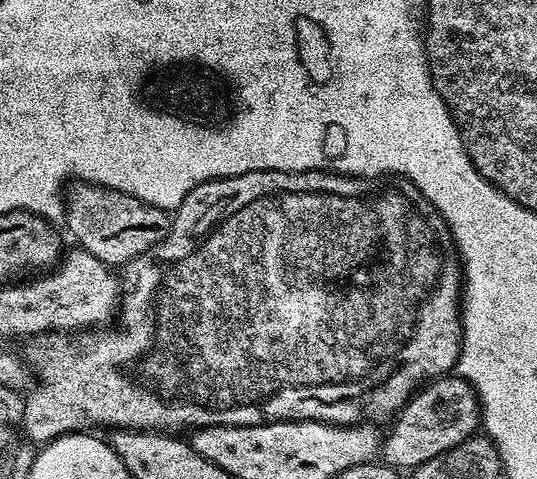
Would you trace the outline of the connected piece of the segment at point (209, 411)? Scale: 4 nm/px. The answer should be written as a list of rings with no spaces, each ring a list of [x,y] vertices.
[[[255,171],[255,172],[254,172],[254,173],[242,173],[242,174],[241,174],[241,175],[232,175],[232,176],[231,176],[231,177],[230,177],[230,178],[229,178],[229,179],[212,179],[212,180],[211,180],[211,181],[210,181],[210,182],[208,182],[208,183],[203,183],[203,184],[202,184],[202,185],[198,185],[198,186],[197,186],[197,187],[196,187],[196,188],[195,188],[195,189],[194,189],[194,190],[192,190],[192,191],[191,191],[191,193],[190,193],[190,194],[188,194],[188,196],[186,196],[186,198],[185,198],[185,199],[183,199],[183,200],[182,200],[182,201],[181,201],[181,202],[180,202],[180,204],[178,204],[178,206],[177,206],[177,207],[176,207],[176,208],[175,208],[175,211],[174,211],[174,214],[173,214],[173,215],[172,215],[172,216],[171,216],[171,220],[172,220],[172,228],[171,228],[171,229],[170,229],[170,233],[169,233],[169,234],[168,234],[168,236],[167,236],[167,237],[166,237],[166,238],[164,238],[164,240],[163,240],[163,241],[161,241],[161,242],[160,242],[160,243],[159,243],[159,244],[158,244],[158,245],[154,245],[154,246],[153,246],[153,247],[152,247],[152,248],[151,248],[151,249],[149,249],[149,251],[147,251],[147,252],[146,252],[146,253],[142,253],[142,254],[141,254],[141,255],[139,255],[139,256],[138,256],[138,257],[134,257],[134,258],[133,258],[133,259],[131,259],[131,260],[130,260],[130,262],[129,262],[129,263],[125,263],[125,264],[123,264],[123,267],[122,267],[122,270],[121,270],[121,271],[124,271],[124,272],[122,272],[122,273],[121,273],[121,272],[119,272],[119,275],[118,275],[118,278],[119,278],[119,280],[120,280],[120,282],[121,282],[121,284],[122,284],[122,298],[121,298],[121,301],[120,301],[120,306],[119,306],[119,308],[118,308],[118,323],[119,323],[119,319],[120,319],[120,327],[116,327],[116,326],[117,326],[117,325],[112,325],[112,326],[109,326],[109,327],[108,327],[108,328],[107,328],[107,329],[96,329],[96,330],[93,330],[93,331],[92,331],[92,332],[91,332],[91,333],[88,333],[88,334],[85,334],[85,335],[84,335],[84,336],[83,336],[83,337],[80,337],[80,338],[84,338],[84,337],[85,337],[85,339],[80,339],[80,340],[78,340],[78,341],[77,341],[77,343],[76,343],[76,344],[74,344],[74,343],[67,343],[67,341],[66,341],[66,340],[64,340],[64,339],[67,339],[67,338],[65,338],[65,336],[64,336],[64,335],[63,335],[63,334],[60,334],[60,333],[56,333],[56,334],[52,334],[52,333],[45,333],[45,334],[43,334],[43,335],[33,335],[33,336],[31,336],[31,338],[29,338],[29,339],[28,339],[28,340],[27,340],[27,342],[25,342],[25,343],[28,343],[28,344],[26,344],[26,345],[25,345],[25,347],[24,347],[24,351],[25,351],[25,352],[24,352],[24,351],[23,351],[23,354],[24,354],[24,355],[25,355],[25,356],[26,356],[26,363],[27,363],[27,366],[28,366],[28,367],[29,367],[29,368],[30,368],[30,371],[31,371],[31,374],[32,374],[32,371],[33,371],[33,373],[34,373],[34,374],[36,374],[36,379],[37,379],[37,381],[38,381],[38,382],[40,382],[40,384],[38,384],[38,385],[37,385],[37,387],[36,387],[36,388],[34,388],[34,389],[33,389],[33,391],[32,391],[32,392],[30,392],[30,391],[31,391],[31,390],[29,390],[29,391],[28,391],[28,392],[27,392],[27,394],[25,394],[25,395],[24,395],[24,418],[23,418],[23,420],[22,420],[22,428],[23,428],[23,427],[24,427],[24,435],[25,435],[25,437],[26,437],[26,438],[24,438],[24,439],[25,439],[25,440],[27,440],[27,442],[28,442],[28,443],[29,443],[29,444],[32,444],[32,445],[43,445],[43,444],[46,444],[46,443],[48,443],[48,442],[50,442],[50,441],[51,441],[51,439],[56,439],[56,438],[58,438],[58,437],[59,437],[59,436],[60,436],[60,435],[70,435],[70,434],[73,434],[73,433],[84,433],[84,432],[87,432],[87,431],[88,431],[88,430],[89,430],[89,429],[100,429],[100,428],[96,428],[96,427],[108,427],[108,428],[107,428],[107,429],[131,429],[131,430],[133,430],[133,431],[142,431],[142,430],[145,430],[145,431],[155,431],[155,432],[160,432],[160,433],[164,433],[164,432],[167,432],[167,431],[168,431],[168,430],[169,430],[169,429],[176,429],[176,428],[172,428],[172,427],[188,427],[188,428],[187,428],[187,429],[199,429],[199,428],[202,428],[202,427],[249,427],[249,426],[250,426],[250,425],[262,425],[262,424],[263,424],[263,423],[278,423],[278,422],[280,422],[280,420],[282,420],[282,419],[317,419],[317,421],[318,421],[318,422],[319,422],[319,423],[335,423],[335,424],[337,424],[337,425],[356,425],[356,424],[359,424],[359,423],[360,423],[360,422],[361,422],[361,420],[363,420],[363,419],[360,419],[360,418],[362,418],[362,417],[363,417],[363,415],[364,415],[364,414],[368,414],[368,415],[373,415],[373,417],[374,417],[374,418],[376,418],[376,419],[384,419],[384,418],[386,418],[386,417],[387,417],[387,415],[389,415],[389,417],[392,417],[392,416],[395,416],[395,415],[396,415],[396,414],[397,414],[397,412],[399,412],[399,410],[400,410],[400,408],[401,408],[401,407],[403,407],[403,406],[404,406],[404,404],[405,404],[405,403],[407,403],[407,402],[408,402],[408,400],[409,400],[409,399],[411,399],[411,398],[412,398],[412,396],[413,396],[413,394],[414,394],[414,392],[415,392],[415,391],[416,391],[416,390],[417,390],[417,388],[419,388],[419,387],[420,387],[420,386],[421,386],[421,385],[424,385],[424,384],[427,384],[427,383],[428,383],[428,382],[429,382],[429,381],[431,381],[431,380],[433,380],[433,379],[435,379],[435,378],[437,378],[437,377],[444,377],[444,376],[447,376],[447,375],[448,375],[448,374],[449,374],[449,372],[451,372],[451,371],[452,371],[452,370],[453,370],[453,368],[455,368],[455,365],[456,365],[456,362],[457,362],[457,361],[458,361],[458,357],[459,357],[459,356],[460,356],[460,313],[461,313],[461,310],[462,310],[462,264],[461,264],[461,262],[460,262],[460,260],[459,260],[459,258],[458,258],[458,252],[457,252],[457,250],[456,250],[456,244],[455,244],[455,243],[453,243],[453,241],[452,241],[452,234],[450,234],[450,232],[448,232],[448,225],[447,225],[447,223],[445,223],[445,222],[444,222],[444,219],[443,219],[443,217],[442,217],[442,216],[441,216],[441,215],[439,215],[439,214],[438,214],[438,213],[437,213],[437,211],[436,211],[436,207],[435,207],[435,206],[434,206],[434,204],[433,204],[433,203],[431,203],[431,201],[429,201],[429,200],[428,200],[428,199],[427,199],[427,198],[426,198],[426,197],[425,197],[425,196],[424,196],[424,194],[423,194],[423,193],[421,193],[421,191],[419,191],[419,190],[418,190],[418,189],[417,189],[417,187],[416,187],[416,186],[415,186],[415,185],[413,185],[413,184],[412,184],[412,182],[410,182],[410,181],[409,181],[409,179],[406,179],[406,178],[403,178],[403,177],[377,177],[377,178],[374,178],[374,179],[361,179],[361,178],[359,178],[359,177],[357,177],[357,176],[355,176],[355,175],[353,175],[353,174],[351,174],[351,173],[337,173],[337,172],[334,172],[334,171]]]

